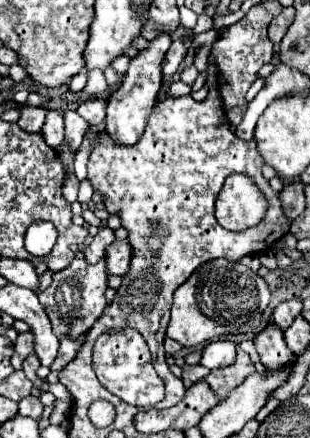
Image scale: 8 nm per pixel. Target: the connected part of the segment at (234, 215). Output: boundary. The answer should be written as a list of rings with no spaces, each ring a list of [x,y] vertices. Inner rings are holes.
[[[230,174],[216,198],[216,220],[232,232],[256,226],[266,216],[266,210],[266,196],[244,174]]]

